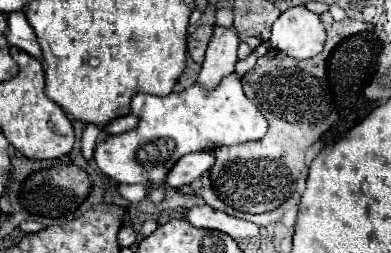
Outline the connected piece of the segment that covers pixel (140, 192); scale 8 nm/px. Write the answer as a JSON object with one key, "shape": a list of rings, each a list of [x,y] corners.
{"shape":[[[119,185],[119,193],[131,203],[139,203],[147,195],[147,189],[149,185]]]}

